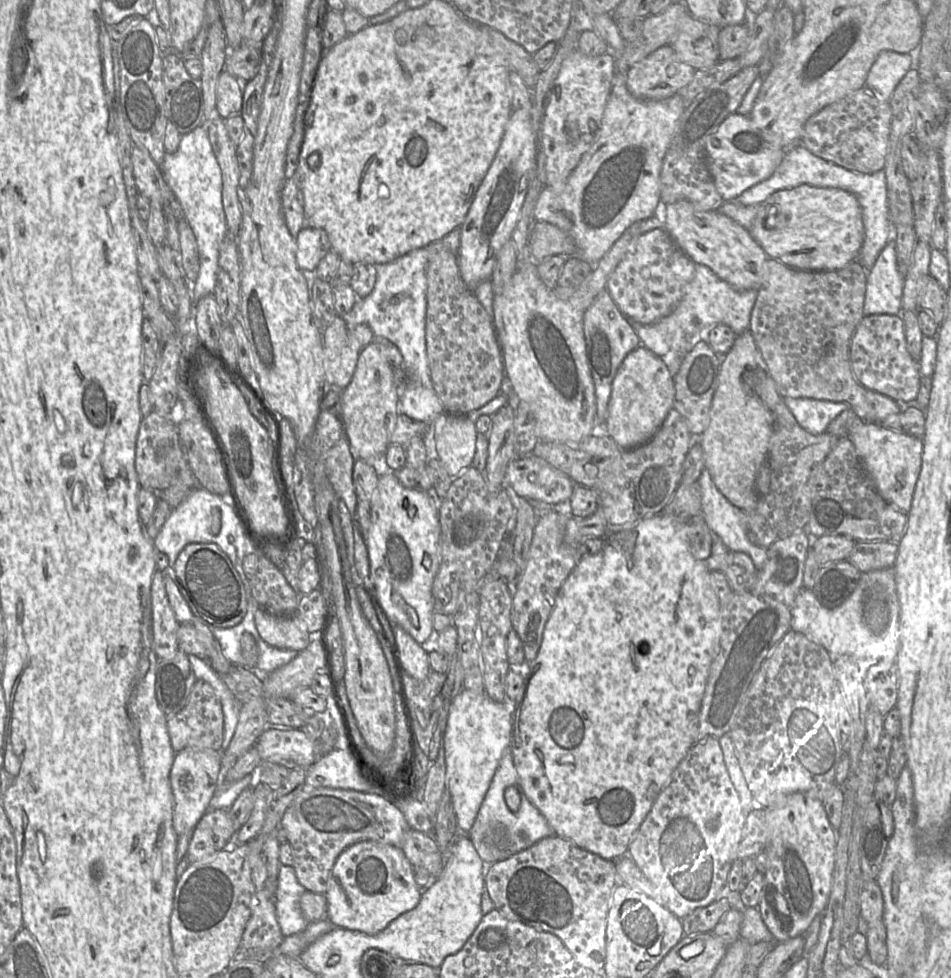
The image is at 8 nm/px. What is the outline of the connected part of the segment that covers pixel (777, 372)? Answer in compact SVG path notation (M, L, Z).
M768 258L763 267L763 283L757 290L749 329L782 398L844 402L861 420L882 424L891 416L899 416L903 407L890 397L861 385L850 366L851 339L864 317L866 280L867 272L858 261L840 270L816 272L796 270Z

